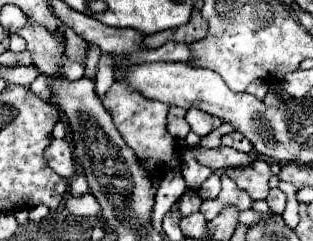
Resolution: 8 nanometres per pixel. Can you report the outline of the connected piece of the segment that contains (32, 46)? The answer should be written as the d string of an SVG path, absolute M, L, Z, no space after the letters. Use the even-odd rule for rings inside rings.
M29 24L17 32L19 36L25 38L27 50L33 54L33 64L39 68L39 72L53 76L59 74L59 64L57 58L65 52L65 48L53 38L55 32L39 26L39 24Z

